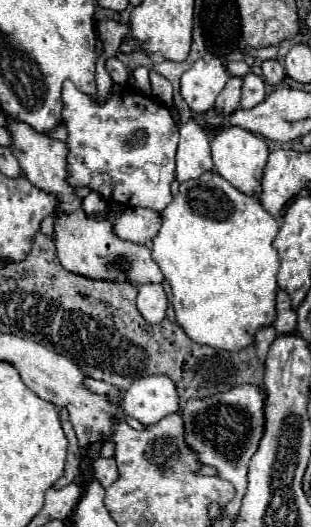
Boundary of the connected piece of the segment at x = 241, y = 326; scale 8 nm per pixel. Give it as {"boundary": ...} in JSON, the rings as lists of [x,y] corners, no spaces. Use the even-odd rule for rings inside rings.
{"boundary":[[[215,170],[201,174],[197,180],[181,182],[179,192],[161,212],[161,218],[161,230],[153,238],[153,260],[171,284],[177,324],[191,340],[199,344],[231,352],[249,346],[255,332],[275,320],[279,256],[273,248],[273,240],[279,232],[277,218],[265,212],[259,200],[233,188]]]}

